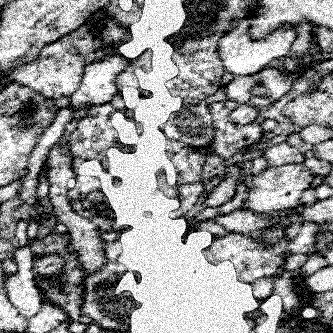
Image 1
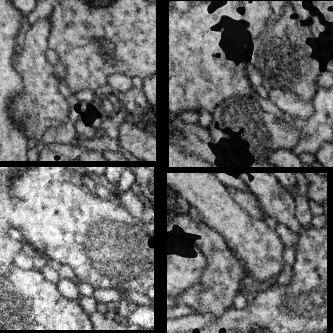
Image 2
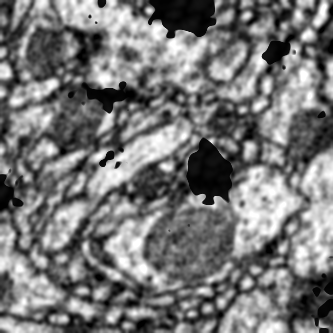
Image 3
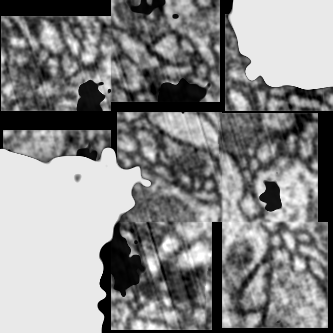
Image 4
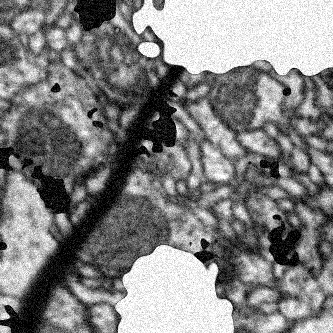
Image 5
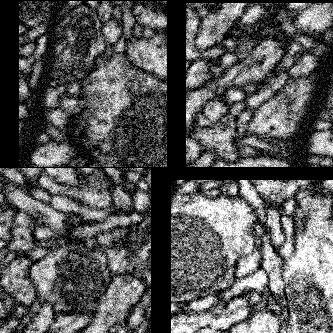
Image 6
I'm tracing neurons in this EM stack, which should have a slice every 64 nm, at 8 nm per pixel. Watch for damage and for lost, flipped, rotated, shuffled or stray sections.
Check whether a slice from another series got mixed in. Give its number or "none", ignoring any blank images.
1

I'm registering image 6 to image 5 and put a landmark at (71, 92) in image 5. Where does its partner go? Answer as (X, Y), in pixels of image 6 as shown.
(118, 77)

